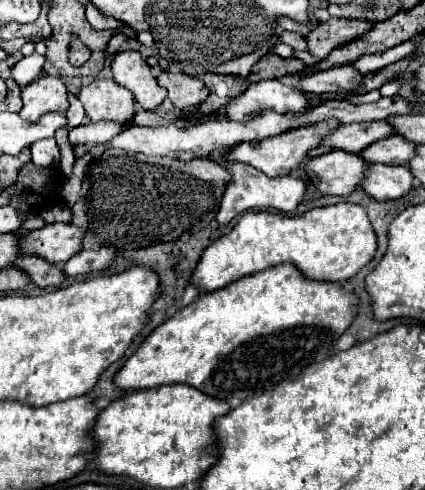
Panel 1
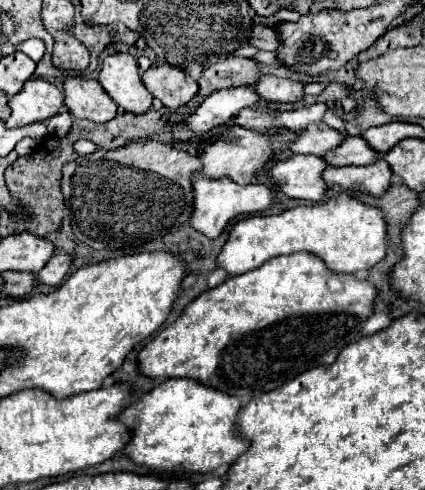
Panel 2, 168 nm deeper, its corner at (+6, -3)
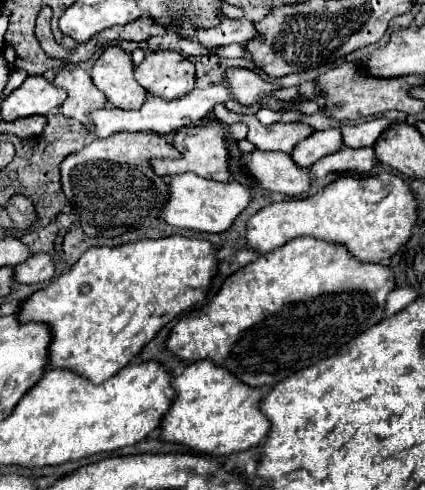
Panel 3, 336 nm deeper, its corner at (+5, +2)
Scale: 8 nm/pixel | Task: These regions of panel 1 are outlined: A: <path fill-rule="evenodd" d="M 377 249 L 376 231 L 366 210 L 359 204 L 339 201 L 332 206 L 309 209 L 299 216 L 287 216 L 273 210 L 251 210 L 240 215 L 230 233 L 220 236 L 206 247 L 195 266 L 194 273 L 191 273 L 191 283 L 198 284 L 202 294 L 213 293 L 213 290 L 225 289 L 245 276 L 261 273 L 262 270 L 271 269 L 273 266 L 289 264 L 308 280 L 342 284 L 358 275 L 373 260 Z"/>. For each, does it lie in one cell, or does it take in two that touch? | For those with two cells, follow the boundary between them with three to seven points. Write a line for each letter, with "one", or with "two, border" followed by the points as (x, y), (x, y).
A: one

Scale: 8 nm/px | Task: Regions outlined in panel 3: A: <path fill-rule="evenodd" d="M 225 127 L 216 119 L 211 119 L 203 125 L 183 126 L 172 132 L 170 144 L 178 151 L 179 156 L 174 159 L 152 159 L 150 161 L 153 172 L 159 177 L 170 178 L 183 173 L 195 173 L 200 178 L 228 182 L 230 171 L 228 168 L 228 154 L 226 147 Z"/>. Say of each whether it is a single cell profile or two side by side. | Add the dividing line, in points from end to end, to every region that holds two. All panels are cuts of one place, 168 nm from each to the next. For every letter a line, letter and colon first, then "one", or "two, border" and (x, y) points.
A: one

